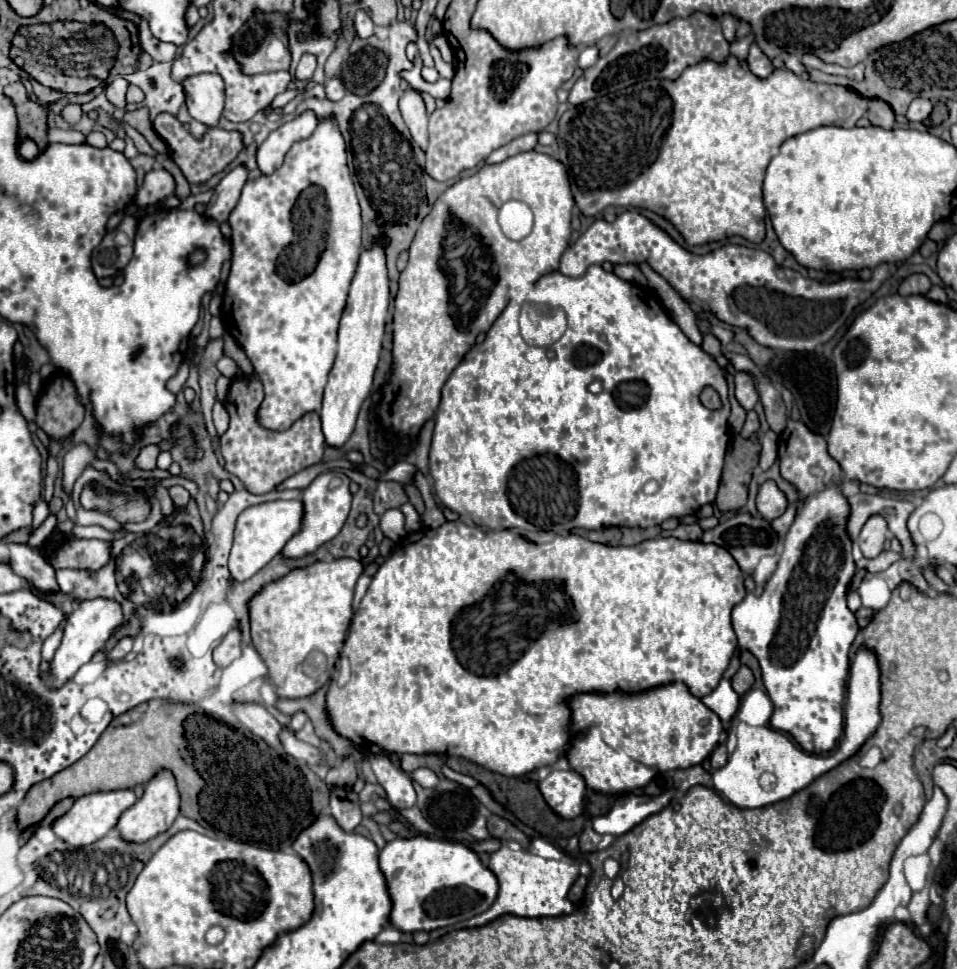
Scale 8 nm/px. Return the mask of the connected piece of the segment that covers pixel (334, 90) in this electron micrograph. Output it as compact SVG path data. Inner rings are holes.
M335 76L333 80L329 80L329 82L325 84L325 96L327 96L331 102L337 102L337 100L341 100L341 98L345 96L345 88L343 88L343 82L341 82L339 76Z

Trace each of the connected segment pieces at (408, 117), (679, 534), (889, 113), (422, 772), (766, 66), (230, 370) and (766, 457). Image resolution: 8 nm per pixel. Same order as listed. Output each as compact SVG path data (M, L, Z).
M405 90L399 100L399 108L413 140L419 144L421 150L427 150L427 112L421 96L415 90Z
M693 522L693 524L679 524L675 530L663 530L661 536L675 536L681 540L701 540L703 530L697 522Z
M869 100L869 112L867 112L871 124L881 126L881 128L893 128L895 124L895 114L889 104L883 104L883 100Z
M417 768L417 770L411 772L409 776L411 776L413 780L417 780L423 788L435 788L435 786L439 784L437 774L435 774L433 770L429 770L429 768Z
M751 48L749 50L749 56L747 56L747 64L749 64L749 70L753 74L757 74L759 78L765 78L773 72L773 64L771 60L759 50L759 48Z
M223 356L223 358L217 362L217 368L219 368L219 372L221 372L223 376L227 376L227 378L233 378L235 372L237 372L235 360L231 360L231 358L227 358L227 356Z
M767 432L761 436L761 454L759 454L759 466L761 470L767 470L777 460L777 434Z

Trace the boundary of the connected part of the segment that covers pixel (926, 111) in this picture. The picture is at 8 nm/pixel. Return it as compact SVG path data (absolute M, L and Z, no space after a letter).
M915 98L915 100L911 102L909 110L907 110L907 118L909 118L911 122L923 122L925 118L929 118L931 110L933 110L933 104L931 104L929 100L925 100L925 98Z

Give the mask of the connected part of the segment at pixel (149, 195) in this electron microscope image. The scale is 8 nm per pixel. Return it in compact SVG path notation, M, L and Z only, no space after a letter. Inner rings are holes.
M157 168L157 170L151 170L151 172L145 174L145 182L137 190L135 202L139 206L157 204L157 202L165 200L167 196L171 196L173 192L175 192L175 180L173 180L173 176L167 170Z

